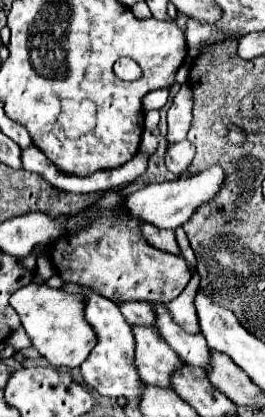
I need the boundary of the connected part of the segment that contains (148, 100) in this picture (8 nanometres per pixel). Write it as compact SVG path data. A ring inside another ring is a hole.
M157 89L157 91L149 91L149 95L143 97L143 109L161 109L167 103L169 97L169 89Z

